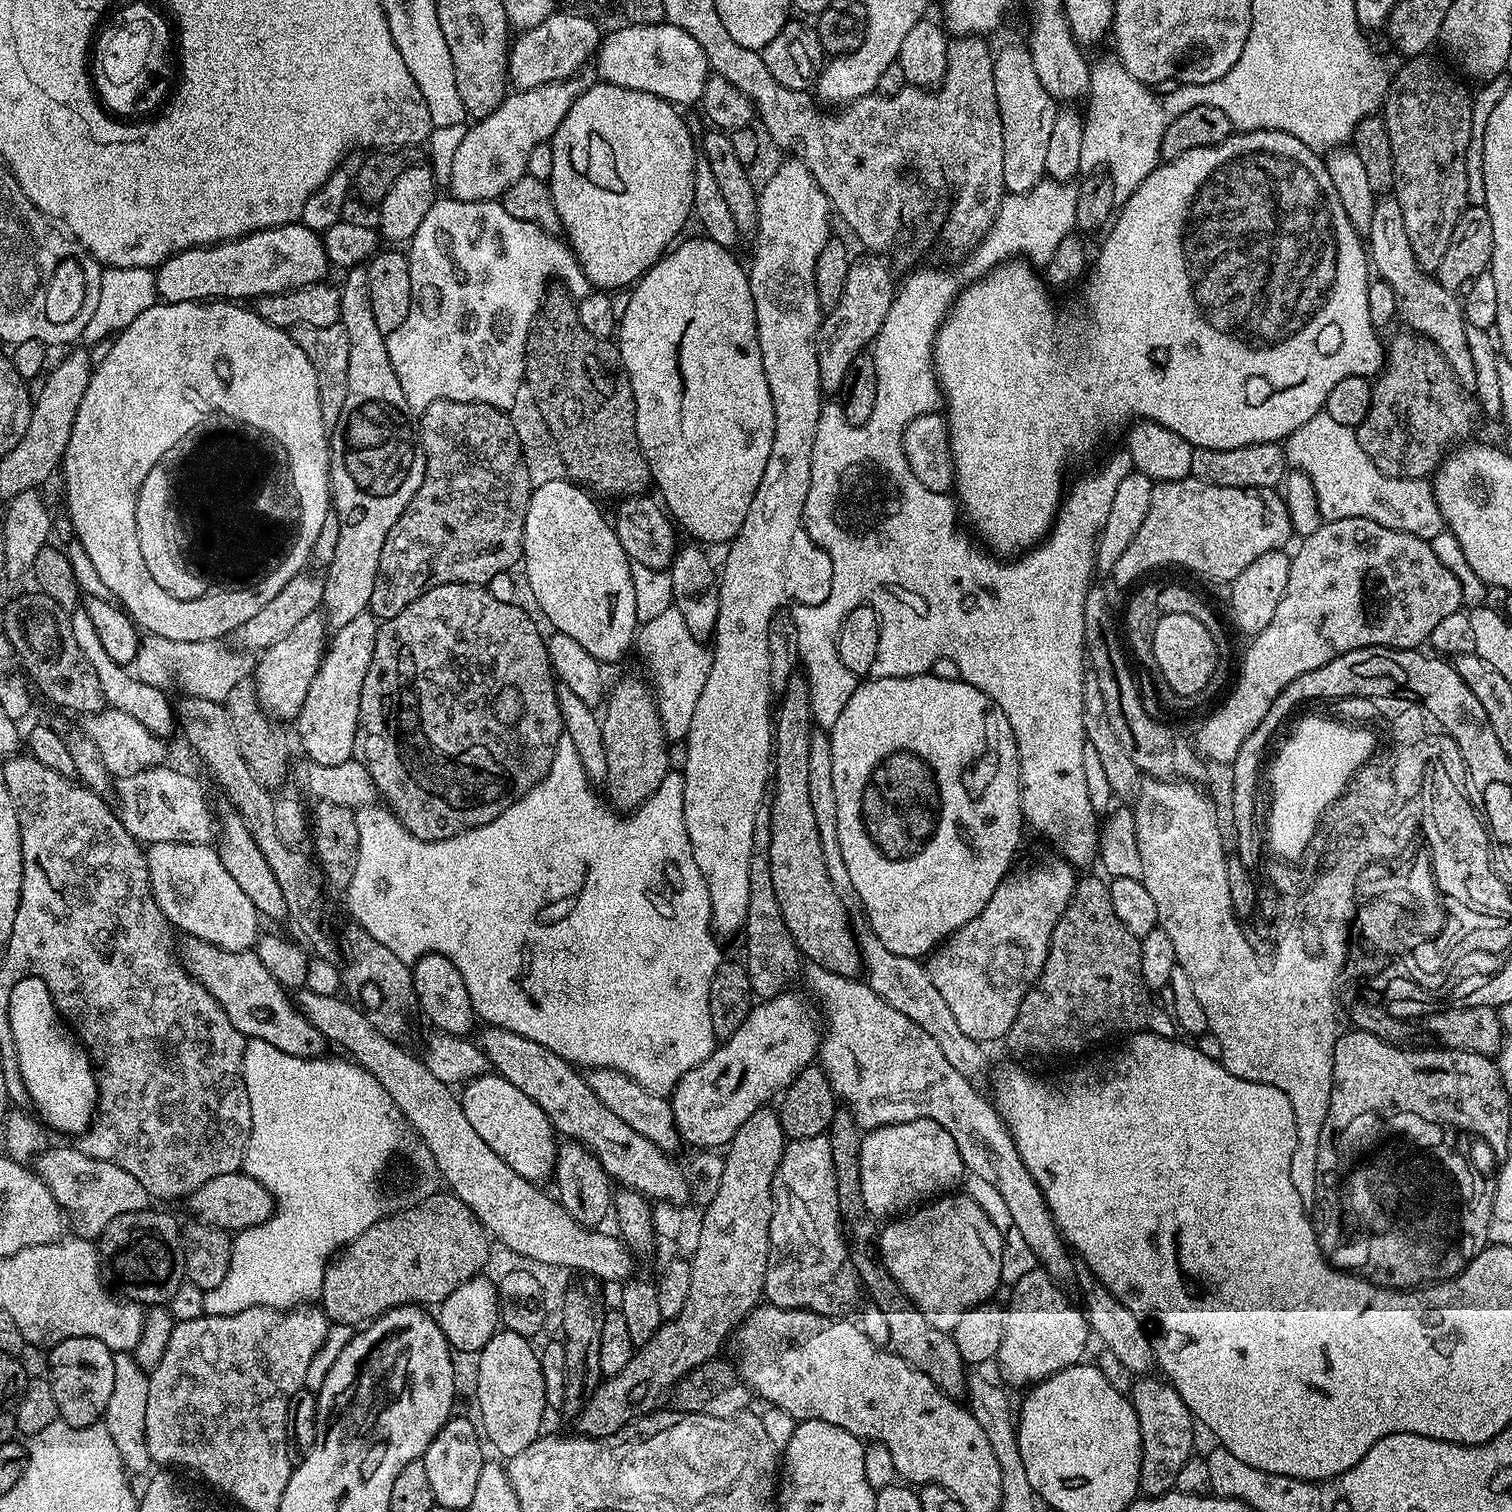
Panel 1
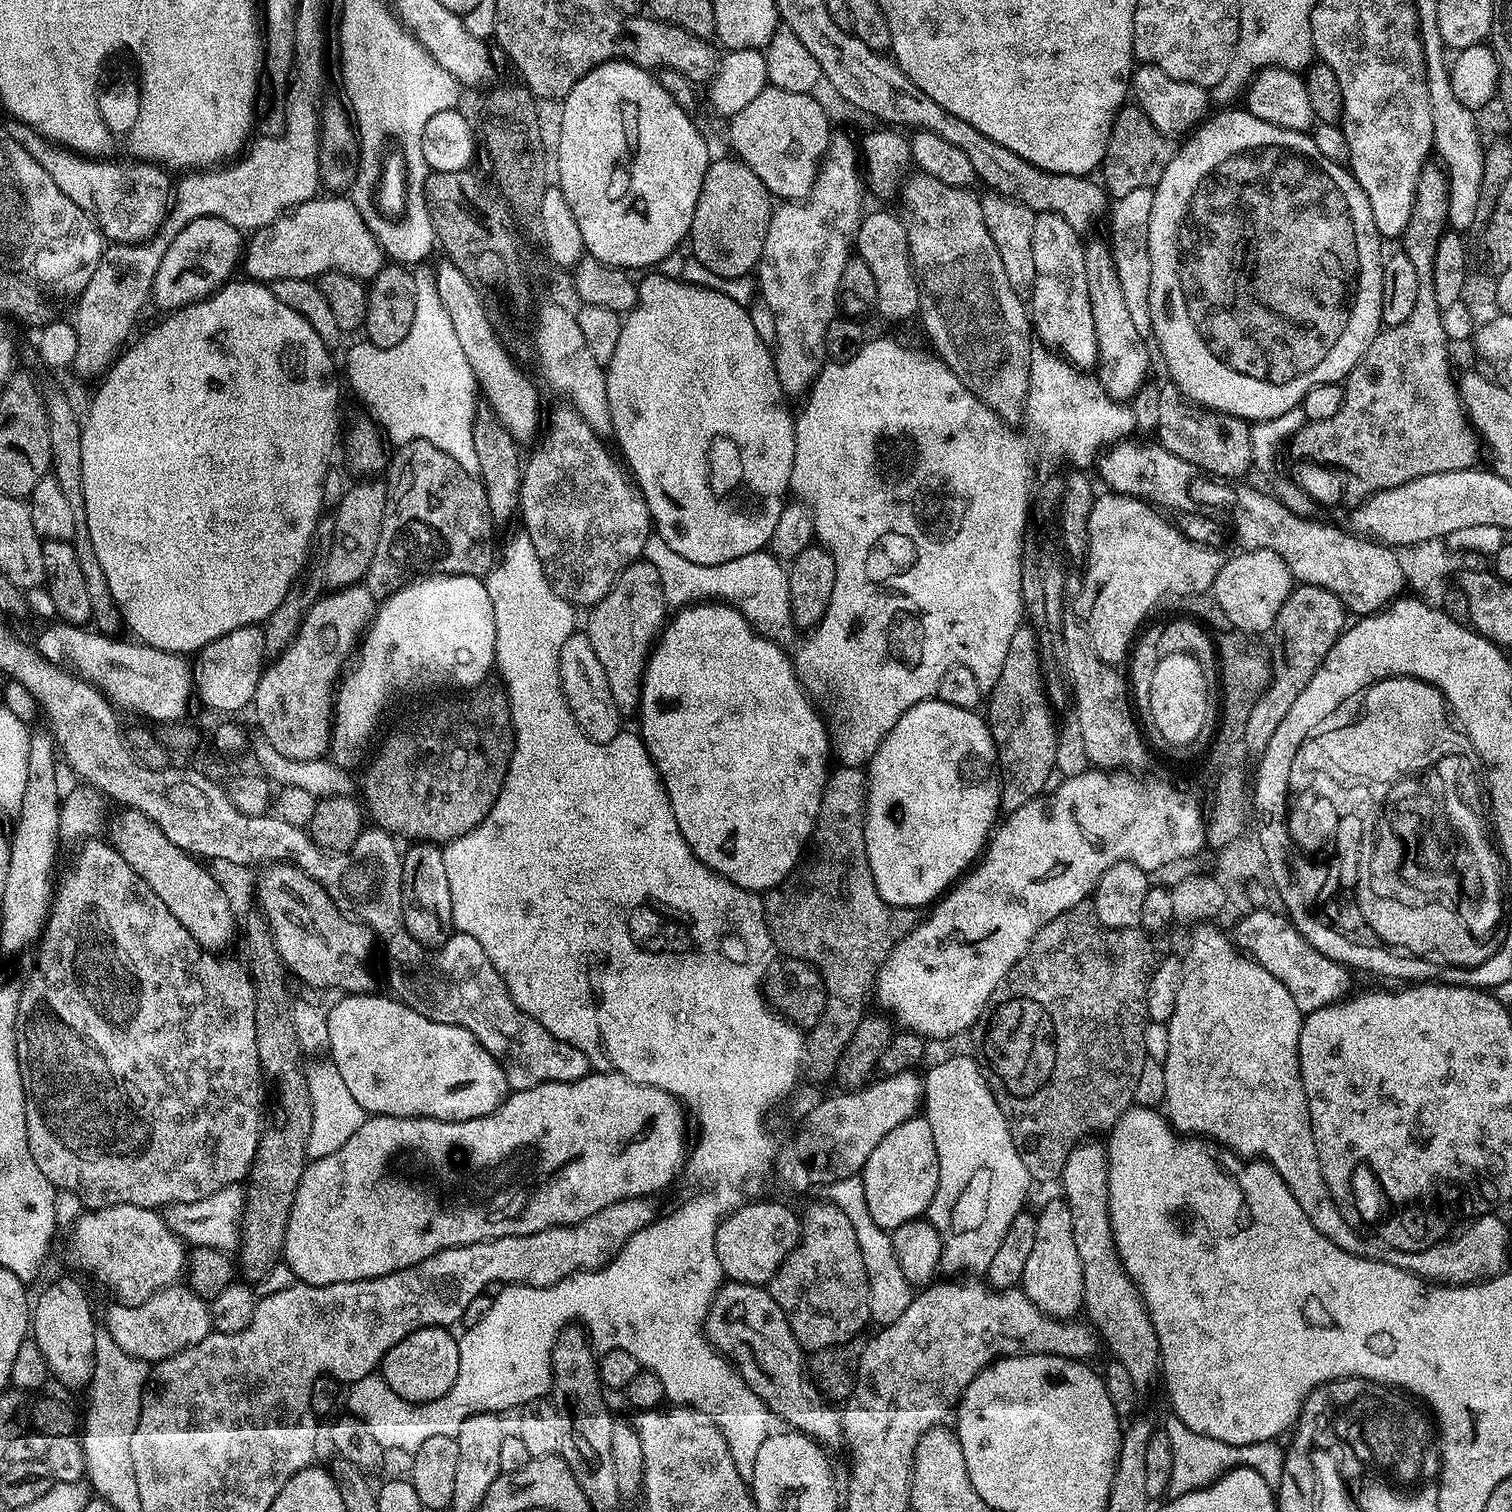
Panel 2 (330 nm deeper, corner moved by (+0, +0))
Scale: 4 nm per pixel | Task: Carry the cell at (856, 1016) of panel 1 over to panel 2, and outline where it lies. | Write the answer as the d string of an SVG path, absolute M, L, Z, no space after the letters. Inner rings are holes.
M915 1071L903 1072L897 1076L884 1076L863 1088L841 1091L841 1096L832 1096L829 1100L819 1101L816 1124L826 1128L826 1122L832 1124L834 1138L838 1140L840 1150L840 1180L857 1175L863 1169L865 1162L874 1154L874 1148L894 1126L902 1126L910 1117L921 1111L925 1099L925 1081Z

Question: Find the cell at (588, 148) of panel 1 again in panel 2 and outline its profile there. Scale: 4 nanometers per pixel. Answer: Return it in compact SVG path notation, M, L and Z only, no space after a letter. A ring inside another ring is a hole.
M611 60L600 64L590 74L586 74L572 87L570 94L564 97L560 112L560 141L554 148L554 172L560 175L558 186L570 202L570 210L574 214L574 222L578 222L578 230L582 230L584 251L589 256L598 258L598 262L609 264L615 268L633 270L632 268L648 268L659 266L664 260L675 253L675 248L689 239L691 220L694 218L695 207L698 204L699 192L702 190L703 178L710 163L704 133L690 117L684 113L684 108L655 80L653 73L647 68L639 68L626 60Z

